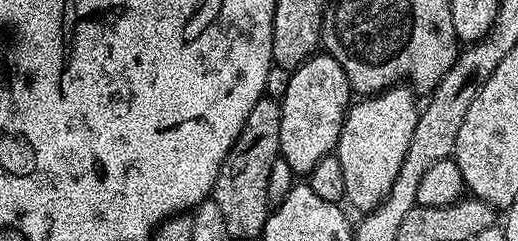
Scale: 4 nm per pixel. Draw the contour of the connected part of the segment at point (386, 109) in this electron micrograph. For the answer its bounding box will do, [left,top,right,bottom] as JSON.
[336,86,420,214]

